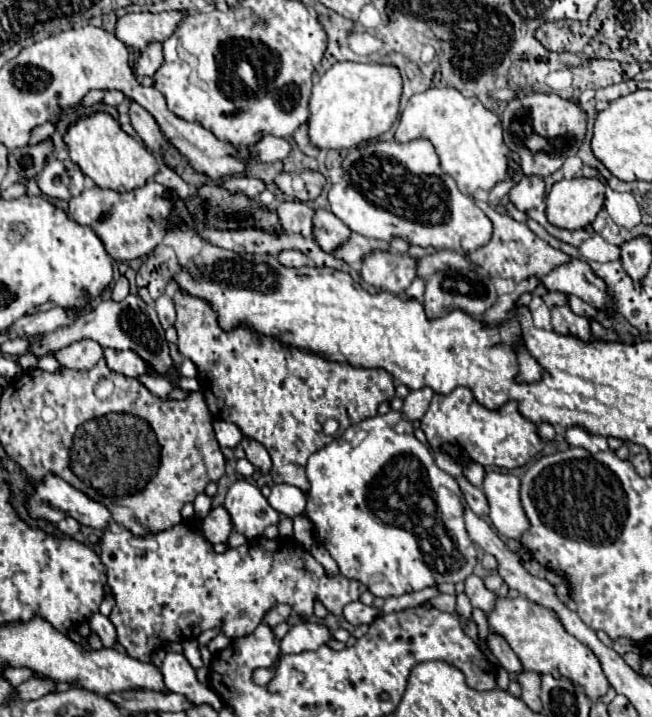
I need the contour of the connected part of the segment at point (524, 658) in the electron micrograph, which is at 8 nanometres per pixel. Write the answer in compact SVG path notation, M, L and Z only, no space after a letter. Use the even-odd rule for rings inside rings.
M501 597L497 599L495 611L487 617L487 621L495 633L507 639L507 643L517 653L525 671L535 671L543 675L543 673L551 673L551 667L557 667L563 677L581 685L591 699L601 697L609 691L611 685L601 669L601 661L597 661L597 655L585 643L569 635L567 629L561 625L557 613L553 613L551 609L545 609L543 605L537 605L527 597L517 597L517 599Z

